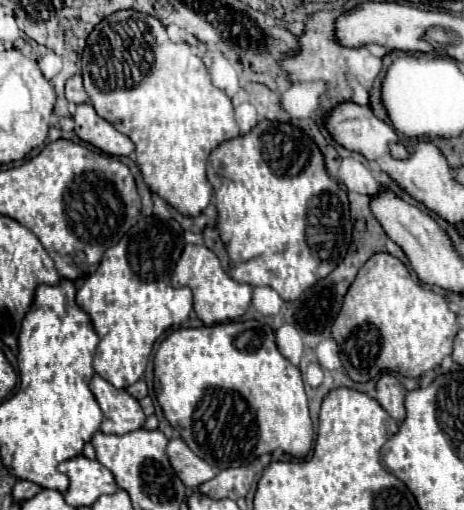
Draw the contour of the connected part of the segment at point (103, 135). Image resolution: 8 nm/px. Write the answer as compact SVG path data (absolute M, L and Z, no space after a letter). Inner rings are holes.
M84 102L76 108L74 114L74 132L80 140L96 146L104 154L110 156L130 156L134 152L134 144L128 136L120 134L114 126L104 122L90 102Z

